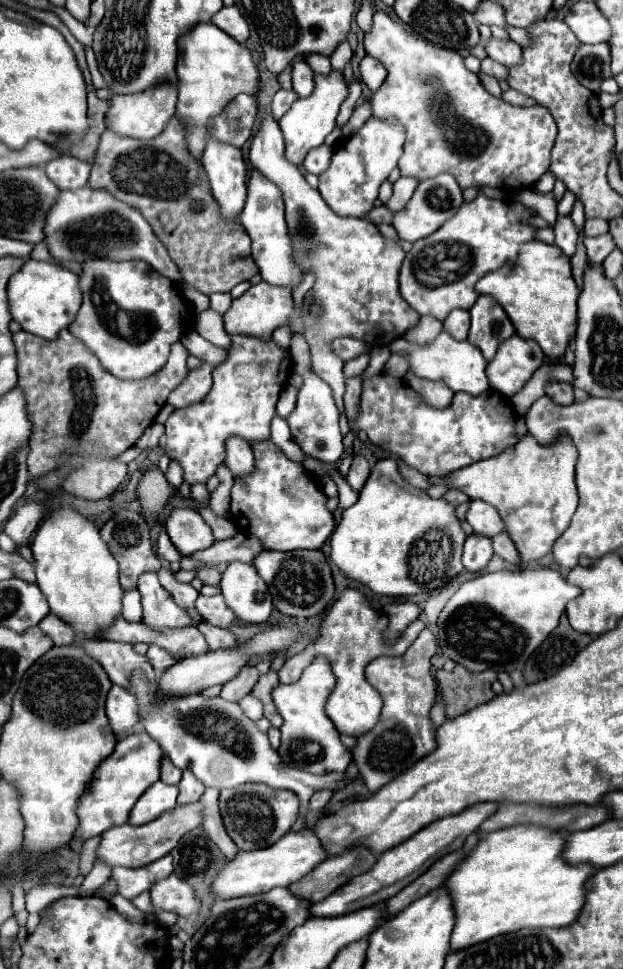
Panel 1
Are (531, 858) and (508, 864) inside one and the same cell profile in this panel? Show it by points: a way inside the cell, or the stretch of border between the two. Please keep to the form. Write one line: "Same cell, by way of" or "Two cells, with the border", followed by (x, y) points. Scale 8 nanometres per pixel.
Same cell, by way of (519, 859)

